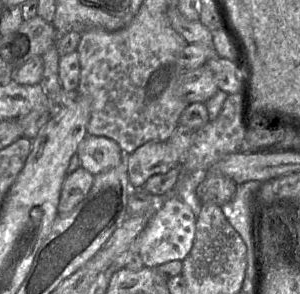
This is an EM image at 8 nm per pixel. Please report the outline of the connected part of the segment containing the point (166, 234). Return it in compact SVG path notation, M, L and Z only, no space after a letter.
M179 197L167 199L148 224L140 256L146 267L156 267L173 260L183 261L189 254L195 236L196 216Z

